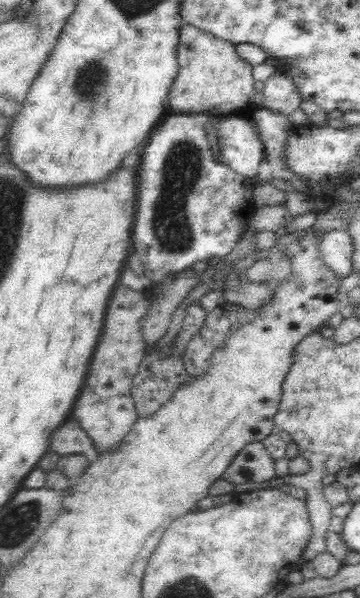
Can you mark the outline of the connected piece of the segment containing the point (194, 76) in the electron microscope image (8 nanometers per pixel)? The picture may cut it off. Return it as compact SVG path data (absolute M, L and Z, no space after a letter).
M190 24L179 27L177 43L178 75L166 98L172 112L222 114L245 109L252 102L255 80L253 65L238 57L235 44Z

